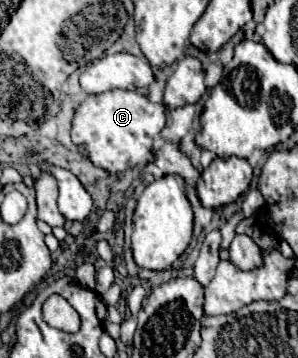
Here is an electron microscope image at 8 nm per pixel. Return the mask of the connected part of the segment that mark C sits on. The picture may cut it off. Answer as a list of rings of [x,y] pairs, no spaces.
[[[106,91],[100,95],[88,95],[78,103],[72,117],[72,143],[80,153],[96,167],[108,173],[120,173],[144,161],[152,161],[152,137],[166,125],[166,107],[154,105],[146,95],[138,91]]]

